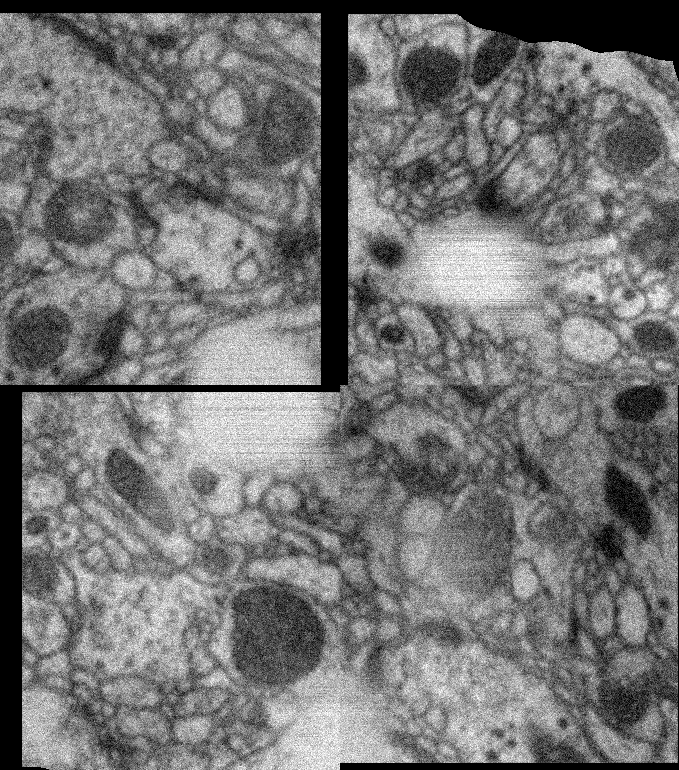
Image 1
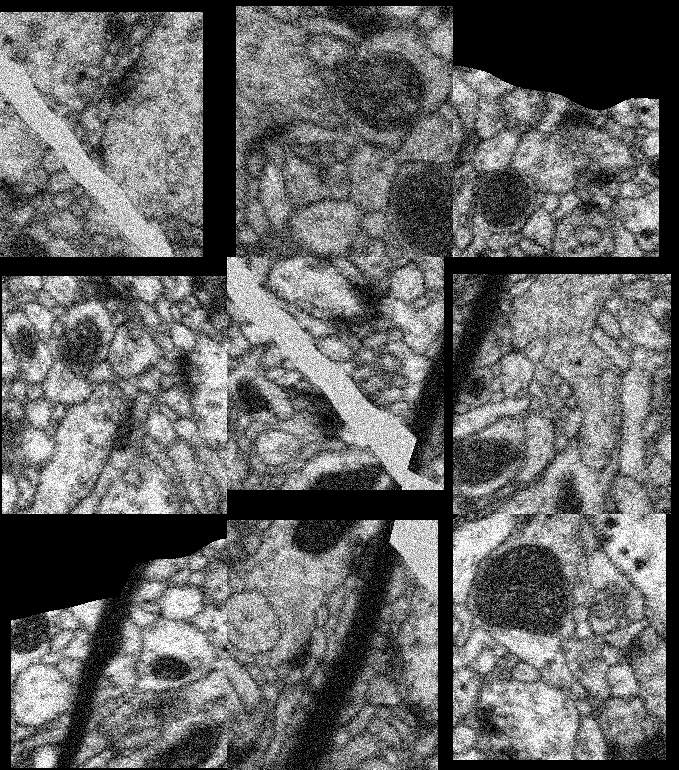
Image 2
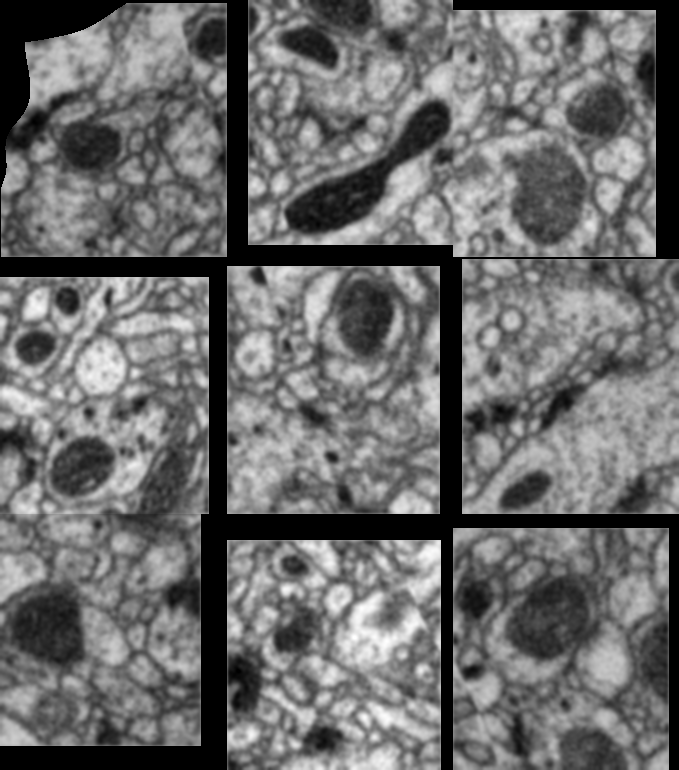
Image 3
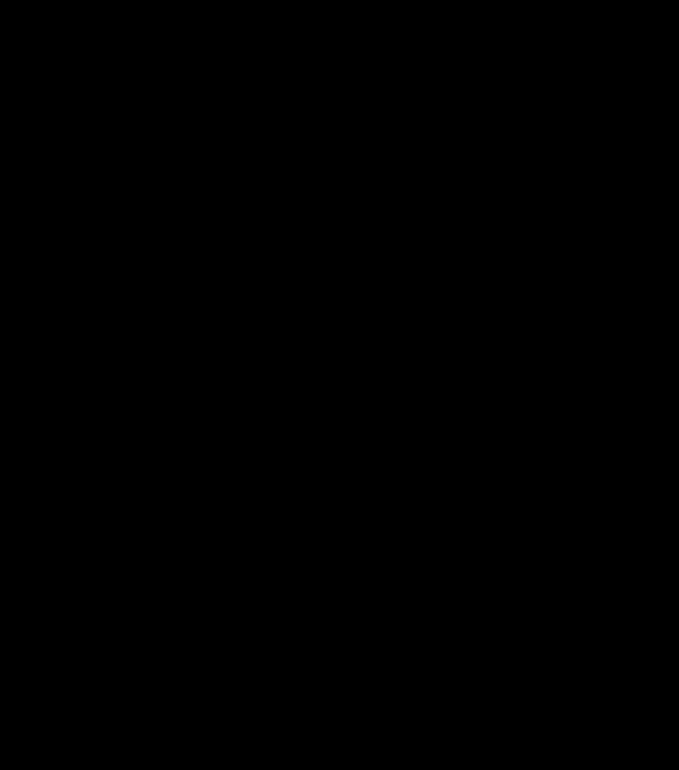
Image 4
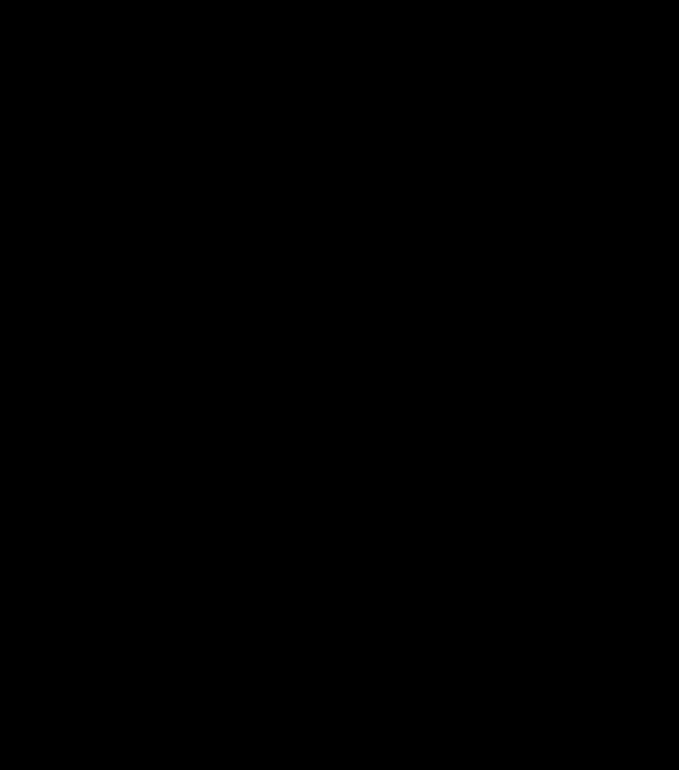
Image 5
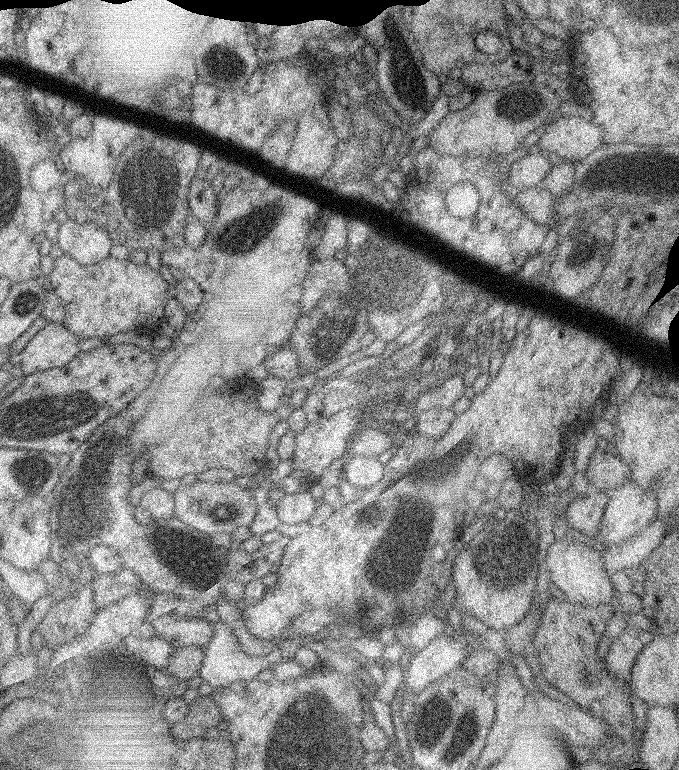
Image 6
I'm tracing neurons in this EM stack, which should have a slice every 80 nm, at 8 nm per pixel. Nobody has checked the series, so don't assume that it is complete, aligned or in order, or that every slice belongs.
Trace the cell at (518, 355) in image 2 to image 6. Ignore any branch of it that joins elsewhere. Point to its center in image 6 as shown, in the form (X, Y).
(282, 323)

